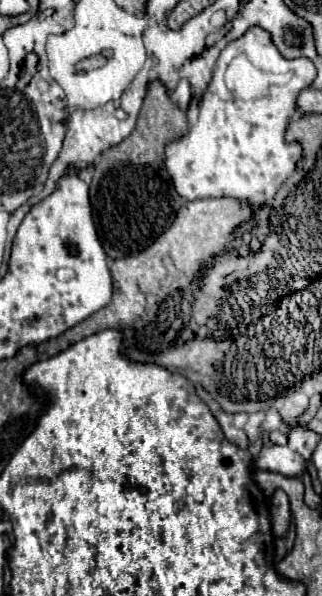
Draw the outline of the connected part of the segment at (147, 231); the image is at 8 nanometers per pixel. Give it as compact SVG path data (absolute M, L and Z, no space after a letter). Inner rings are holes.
M155 81L147 89L147 97L143 101L137 127L135 131L123 139L119 145L111 147L101 155L101 161L93 173L93 181L89 187L91 197L91 209L93 209L93 223L99 235L99 241L111 259L121 259L127 255L135 255L143 249L147 249L175 219L175 213L183 207L185 199L173 191L171 177L165 175L165 145L171 141L171 137L179 137L187 129L187 115L179 107L173 105L167 89Z

